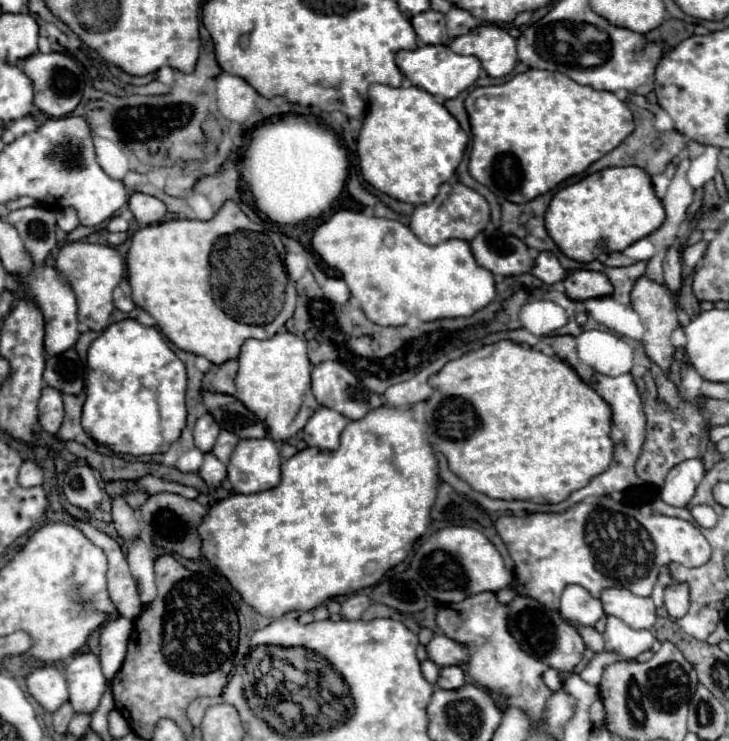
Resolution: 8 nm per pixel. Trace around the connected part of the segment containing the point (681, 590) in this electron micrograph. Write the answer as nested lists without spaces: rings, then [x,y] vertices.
[[[672,584],[672,586],[668,586],[666,594],[664,594],[664,604],[666,604],[668,614],[674,620],[682,618],[690,608],[690,588],[688,588],[688,584]]]

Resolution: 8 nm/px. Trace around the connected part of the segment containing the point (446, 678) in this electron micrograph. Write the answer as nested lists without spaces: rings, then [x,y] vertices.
[[[446,666],[442,668],[440,680],[438,680],[438,688],[446,688],[446,690],[456,690],[460,686],[466,684],[466,674],[460,666]]]

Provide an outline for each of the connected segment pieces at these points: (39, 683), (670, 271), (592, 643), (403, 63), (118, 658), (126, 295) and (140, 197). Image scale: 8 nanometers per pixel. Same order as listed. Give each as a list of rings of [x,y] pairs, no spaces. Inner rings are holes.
[[[56,666],[30,668],[26,686],[36,702],[48,712],[58,710],[64,702],[68,702],[68,684],[64,674]]]
[[[670,248],[664,258],[664,284],[672,294],[680,292],[682,286],[682,264],[678,248]]]
[[[578,628],[578,632],[580,632],[580,636],[582,636],[582,640],[584,640],[584,644],[588,648],[592,648],[594,652],[602,652],[604,650],[604,640],[594,628]]]
[[[444,44],[422,46],[416,50],[400,50],[396,54],[396,64],[414,86],[430,92],[432,96],[436,96],[440,100],[456,98],[460,92],[464,92],[478,80],[480,70],[482,70],[482,64],[480,64],[480,60],[476,60],[476,56],[456,54]]]
[[[122,614],[108,620],[100,628],[100,662],[102,672],[108,680],[114,678],[114,674],[120,670],[120,664],[124,662],[130,632],[132,632],[132,620],[124,618]]]
[[[122,280],[122,282],[118,284],[118,288],[114,290],[114,306],[116,306],[120,312],[130,312],[130,310],[134,310],[130,284],[128,284],[126,280]]]
[[[132,194],[130,200],[128,200],[128,206],[134,214],[134,218],[142,224],[142,226],[148,226],[148,224],[158,224],[164,220],[164,214],[166,214],[166,204],[156,198],[156,196],[148,196],[148,194]]]

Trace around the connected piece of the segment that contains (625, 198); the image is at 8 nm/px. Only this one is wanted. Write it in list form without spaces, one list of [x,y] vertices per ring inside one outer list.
[[[604,168],[562,188],[546,212],[546,230],[558,248],[576,262],[592,262],[600,254],[622,252],[664,222],[664,208],[654,194],[652,178],[644,168]]]

